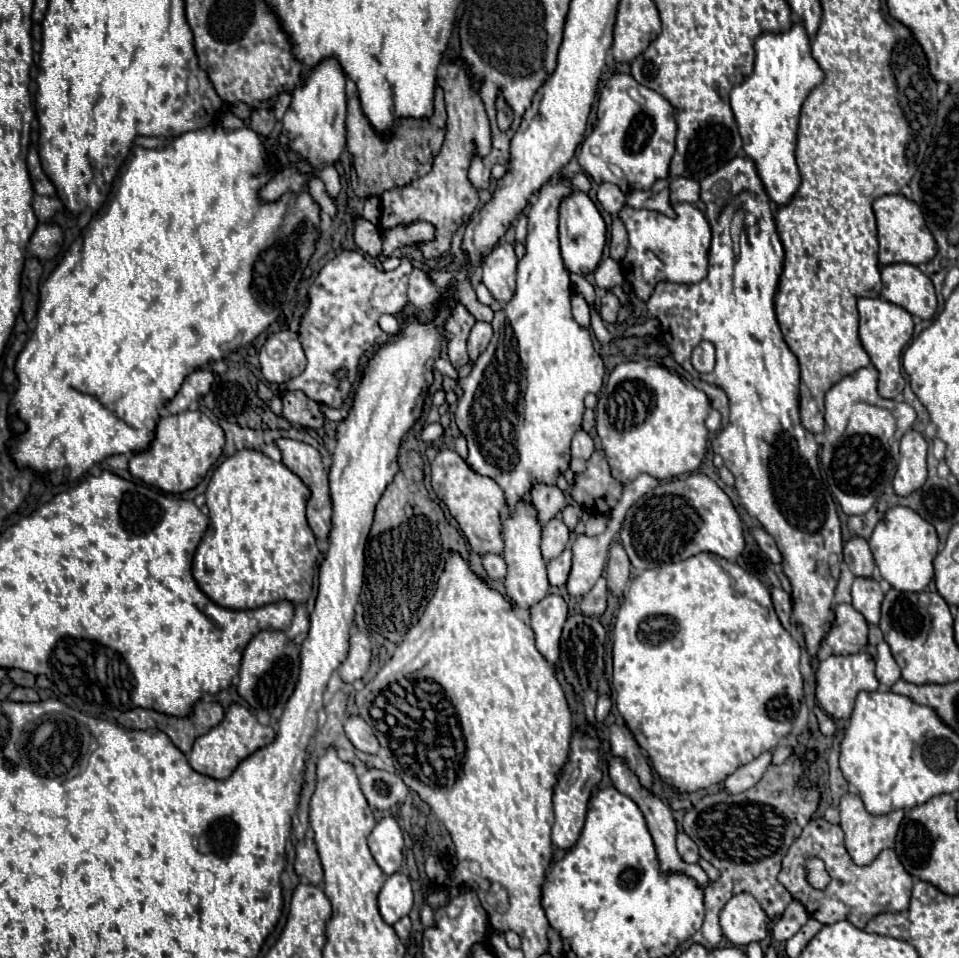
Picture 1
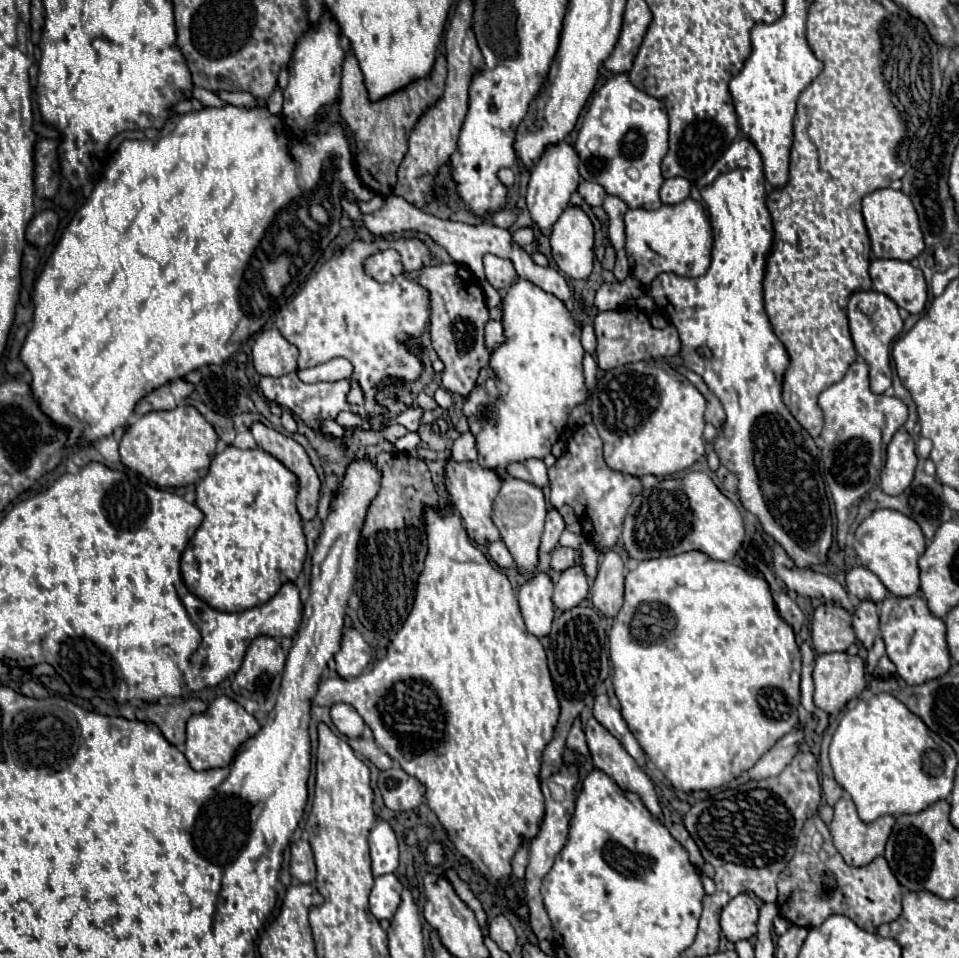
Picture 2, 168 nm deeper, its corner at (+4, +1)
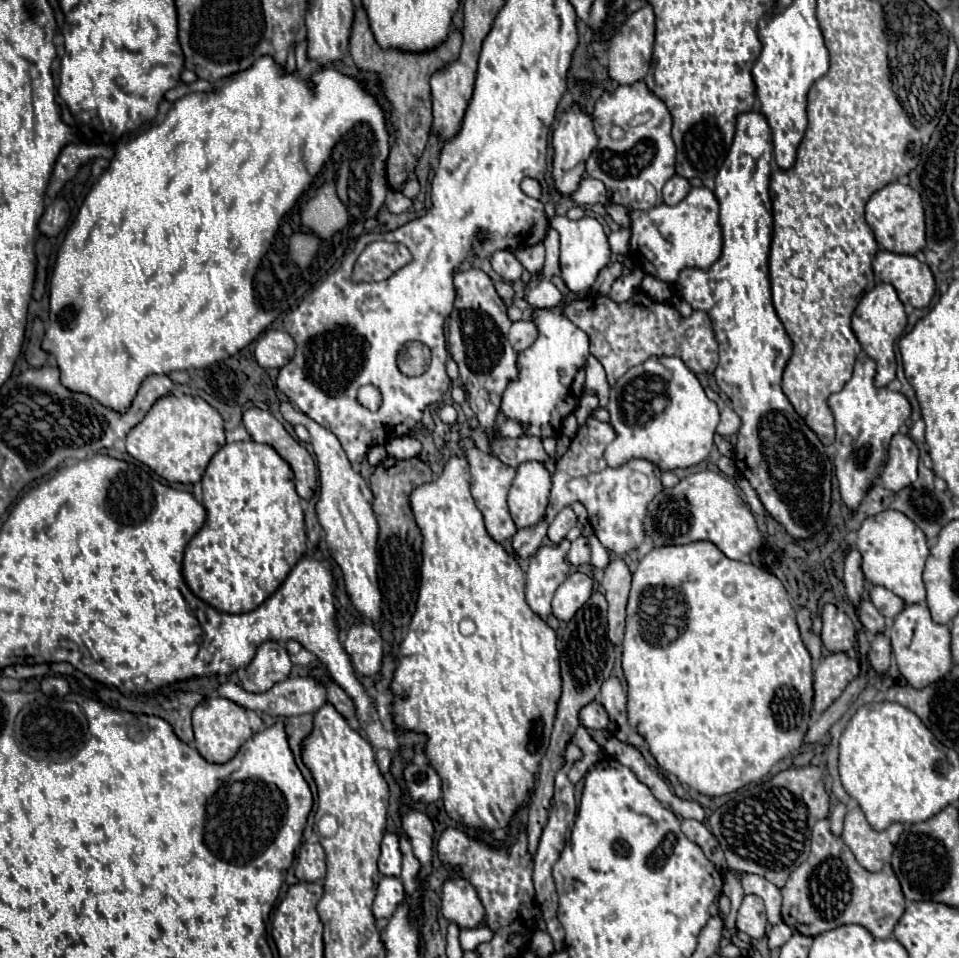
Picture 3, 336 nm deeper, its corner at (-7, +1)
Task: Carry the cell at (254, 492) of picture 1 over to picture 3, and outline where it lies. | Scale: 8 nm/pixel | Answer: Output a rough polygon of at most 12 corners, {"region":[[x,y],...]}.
{"region":[[228,443],[184,553],[196,597],[248,613],[306,555],[294,473]]}

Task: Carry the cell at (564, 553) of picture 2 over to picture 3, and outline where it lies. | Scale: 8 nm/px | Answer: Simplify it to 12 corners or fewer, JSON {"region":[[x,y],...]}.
{"region":[[584,537],[572,541],[568,561],[578,567],[590,563],[590,549]]}

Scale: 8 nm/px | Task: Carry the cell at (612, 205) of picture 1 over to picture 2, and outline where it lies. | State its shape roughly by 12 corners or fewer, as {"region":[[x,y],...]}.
{"region":[[581,181],[577,193],[591,207],[601,205],[607,193],[599,183]]}

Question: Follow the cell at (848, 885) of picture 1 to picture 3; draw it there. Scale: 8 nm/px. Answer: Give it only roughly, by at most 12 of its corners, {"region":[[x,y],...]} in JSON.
{"region":[[828,819],[782,889],[802,935],[858,923],[888,939],[906,909],[890,865],[866,871]]}

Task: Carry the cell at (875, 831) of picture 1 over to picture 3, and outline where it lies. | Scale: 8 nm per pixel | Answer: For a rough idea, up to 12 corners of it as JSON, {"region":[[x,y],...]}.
{"region":[[862,809],[846,813],[842,839],[864,869],[890,863],[900,823],[884,831]]}

